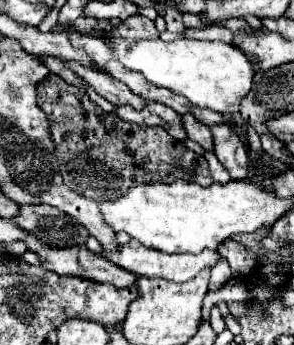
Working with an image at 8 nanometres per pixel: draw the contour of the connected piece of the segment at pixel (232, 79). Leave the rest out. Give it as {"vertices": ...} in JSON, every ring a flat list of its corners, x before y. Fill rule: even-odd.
{"vertices":[[117,38,117,42,111,44,111,54,123,64,123,68,141,72,151,84,169,88,191,100,191,104,225,116,235,114,241,98,251,90,253,66,233,44,189,38,177,38,173,42,163,42,161,38,127,42,125,38]]}

